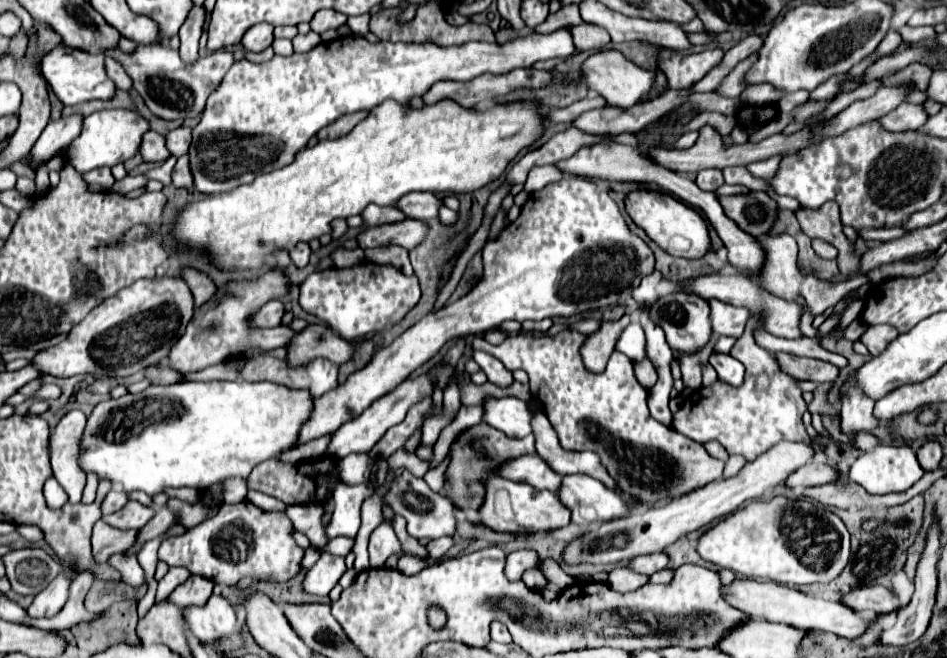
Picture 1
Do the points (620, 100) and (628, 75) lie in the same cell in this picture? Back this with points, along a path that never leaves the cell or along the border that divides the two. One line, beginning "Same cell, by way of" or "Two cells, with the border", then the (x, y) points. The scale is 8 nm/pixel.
Same cell, by way of (625, 88)

